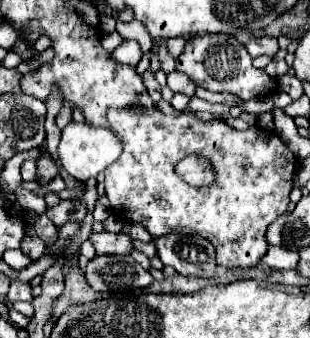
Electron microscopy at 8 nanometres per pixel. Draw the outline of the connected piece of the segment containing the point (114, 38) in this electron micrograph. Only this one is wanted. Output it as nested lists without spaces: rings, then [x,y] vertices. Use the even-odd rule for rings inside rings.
[[[117,31],[107,34],[104,33],[101,35],[100,41],[103,48],[111,53],[112,50],[115,50],[120,45],[120,35],[117,33]]]

